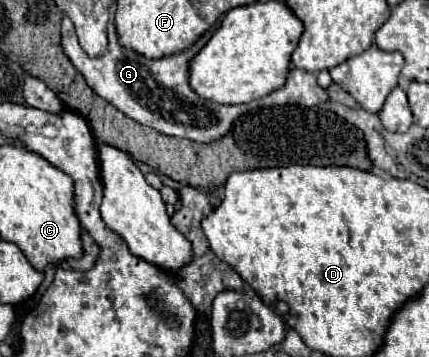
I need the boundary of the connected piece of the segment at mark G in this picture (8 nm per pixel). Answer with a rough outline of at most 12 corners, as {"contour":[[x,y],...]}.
{"contour":[[62,18],[62,48],[86,84],[166,136],[212,142],[246,104],[222,106],[188,86],[184,52],[150,60],[118,42],[90,58]]}

